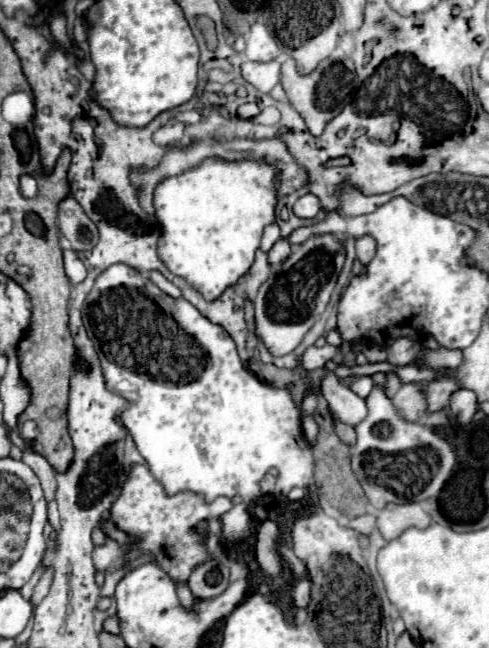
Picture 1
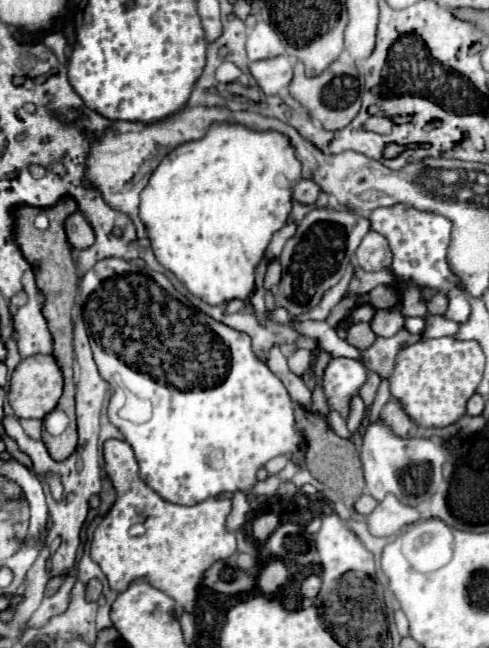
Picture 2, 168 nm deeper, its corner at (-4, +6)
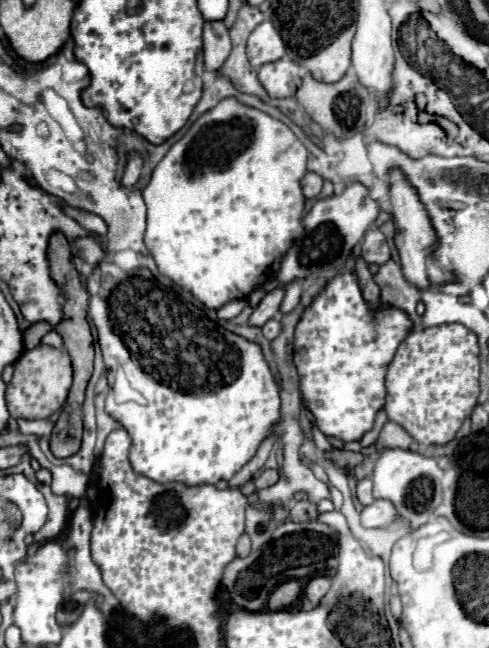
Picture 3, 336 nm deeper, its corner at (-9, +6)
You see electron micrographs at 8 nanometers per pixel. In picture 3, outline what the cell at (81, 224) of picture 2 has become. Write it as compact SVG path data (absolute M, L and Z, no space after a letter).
M86 236L86 238L78 238L76 242L74 242L74 246L76 246L76 250L78 250L78 256L82 258L82 260L86 260L88 264L98 264L98 262L102 262L104 260L104 250L100 248L100 244L94 240L94 238L90 238L90 236Z

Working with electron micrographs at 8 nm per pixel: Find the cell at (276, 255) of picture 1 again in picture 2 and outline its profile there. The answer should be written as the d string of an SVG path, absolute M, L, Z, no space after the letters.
M271 260L267 266L267 274L265 274L265 288L275 286L275 282L279 282L279 278L281 278L281 262Z

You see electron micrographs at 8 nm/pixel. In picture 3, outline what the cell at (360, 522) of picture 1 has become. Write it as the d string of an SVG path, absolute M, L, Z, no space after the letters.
M366 476L366 478L362 478L362 480L358 480L358 500L364 504L364 506L368 506L368 504L372 504L374 502L374 496L372 496L372 480Z

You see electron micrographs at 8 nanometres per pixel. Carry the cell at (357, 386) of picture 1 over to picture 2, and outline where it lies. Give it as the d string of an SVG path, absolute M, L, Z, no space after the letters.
M333 358L323 376L323 390L327 396L329 408L339 410L347 416L349 398L357 394L357 390L367 380L367 368L359 360L349 358Z

